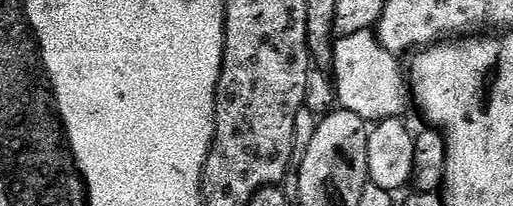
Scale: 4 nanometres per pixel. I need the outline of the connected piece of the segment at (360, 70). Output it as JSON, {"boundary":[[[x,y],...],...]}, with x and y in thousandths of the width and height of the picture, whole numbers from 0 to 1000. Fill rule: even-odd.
{"boundary":[[[727,155],[657,184],[647,330],[651,442],[659,456],[657,515],[678,549],[694,549],[694,568],[721,607],[789,563],[791,519],[799,510],[799,437],[778,306],[778,282],[749,243]]]}

